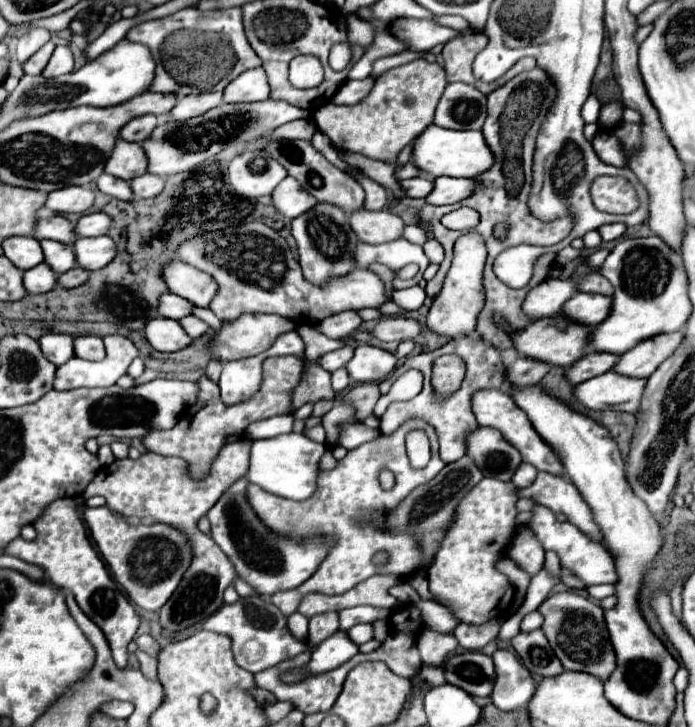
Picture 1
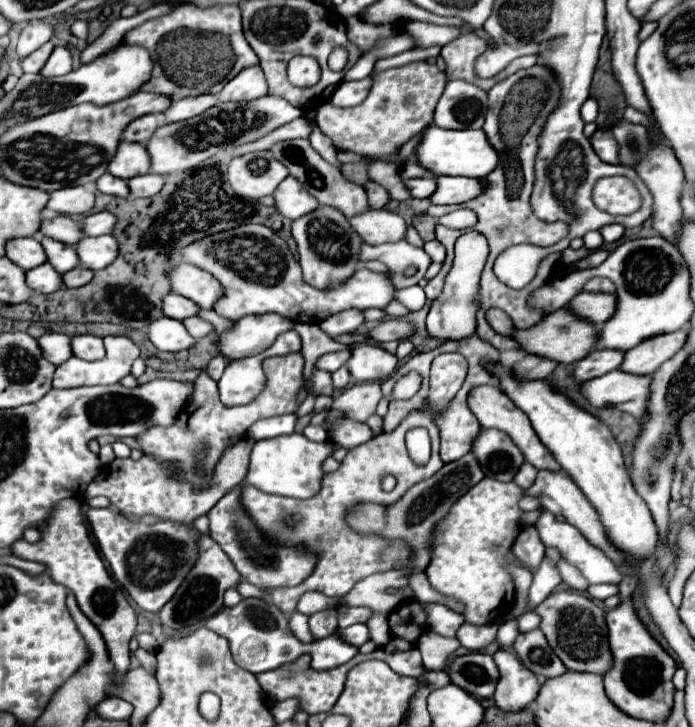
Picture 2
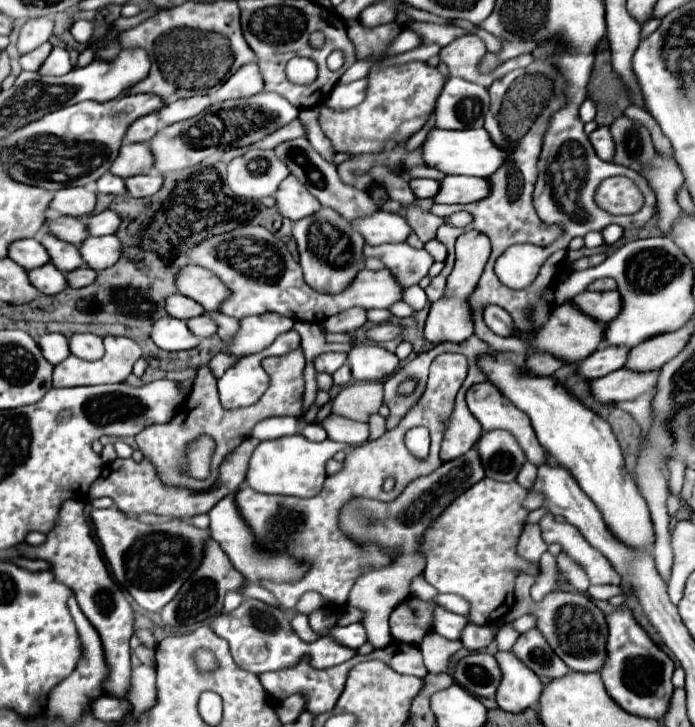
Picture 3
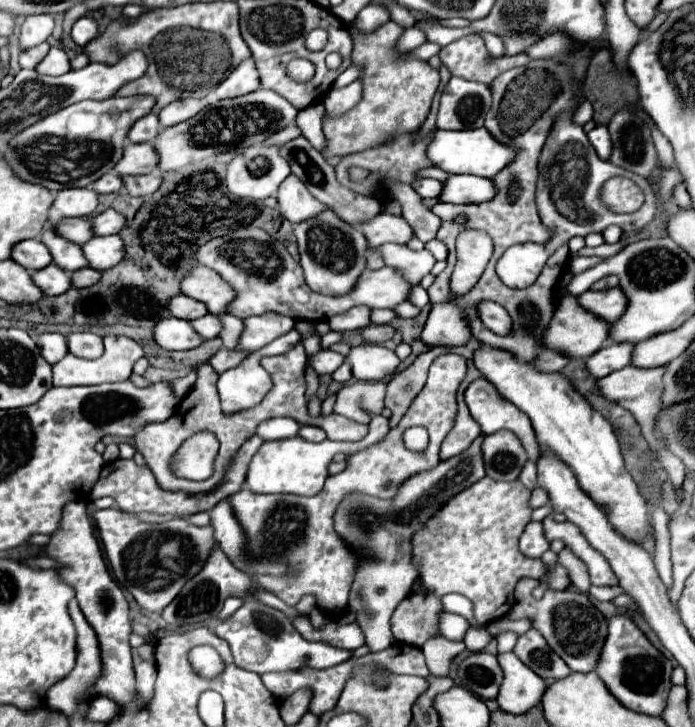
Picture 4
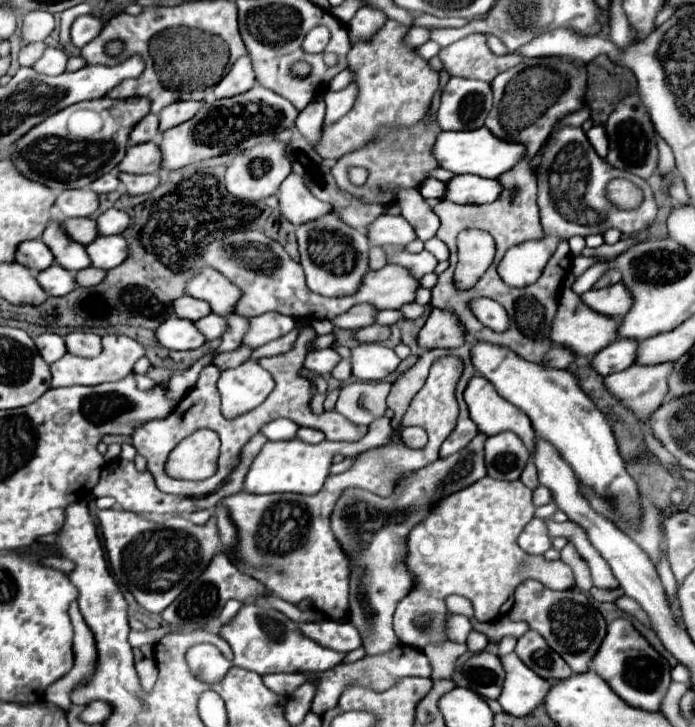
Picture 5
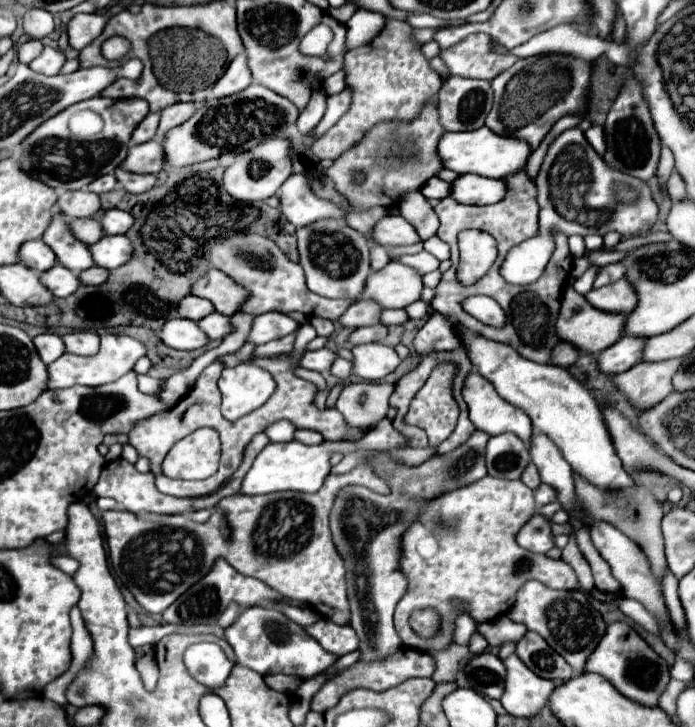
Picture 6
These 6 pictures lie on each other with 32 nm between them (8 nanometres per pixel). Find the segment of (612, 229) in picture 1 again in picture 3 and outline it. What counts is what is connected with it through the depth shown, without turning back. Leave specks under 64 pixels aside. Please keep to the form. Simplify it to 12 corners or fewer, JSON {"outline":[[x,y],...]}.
{"outline":[[606,226],[602,230],[604,242],[614,244],[622,236],[622,228],[616,226]]}

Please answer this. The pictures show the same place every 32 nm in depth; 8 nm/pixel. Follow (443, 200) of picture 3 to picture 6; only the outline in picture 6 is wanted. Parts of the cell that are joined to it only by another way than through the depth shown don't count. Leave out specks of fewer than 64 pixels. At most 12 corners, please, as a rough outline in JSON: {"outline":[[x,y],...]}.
{"outline":[[462,174],[452,182],[450,198],[460,204],[502,200],[502,180]]}

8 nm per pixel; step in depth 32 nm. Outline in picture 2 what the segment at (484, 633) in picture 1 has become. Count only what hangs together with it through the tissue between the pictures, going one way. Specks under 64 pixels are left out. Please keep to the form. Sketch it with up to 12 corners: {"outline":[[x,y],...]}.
{"outline":[[462,624],[456,638],[468,650],[496,640],[498,624]]}

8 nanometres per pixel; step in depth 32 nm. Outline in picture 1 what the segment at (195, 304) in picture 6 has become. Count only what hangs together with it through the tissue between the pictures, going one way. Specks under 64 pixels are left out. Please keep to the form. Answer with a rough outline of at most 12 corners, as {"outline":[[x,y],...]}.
{"outline":[[172,292],[158,298],[158,314],[184,318],[192,304]]}

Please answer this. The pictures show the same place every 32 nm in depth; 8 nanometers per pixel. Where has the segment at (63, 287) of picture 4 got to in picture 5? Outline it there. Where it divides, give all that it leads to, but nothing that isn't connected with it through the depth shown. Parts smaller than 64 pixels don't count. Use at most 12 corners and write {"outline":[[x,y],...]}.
{"outline":[[58,264],[38,272],[38,284],[50,296],[76,288],[74,274]]}

